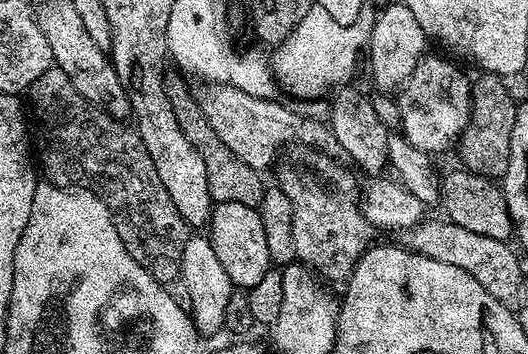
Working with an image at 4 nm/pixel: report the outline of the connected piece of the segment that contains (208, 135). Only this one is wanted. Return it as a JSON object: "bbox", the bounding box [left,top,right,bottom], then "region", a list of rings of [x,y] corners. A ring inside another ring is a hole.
{"bbox":[166,74,265,208],"region":[[[182,74],[166,76],[167,96],[169,105],[173,105],[173,114],[177,116],[177,125],[181,125],[181,133],[193,141],[197,153],[201,153],[201,161],[205,161],[205,177],[209,183],[209,193],[215,203],[224,203],[225,201],[241,201],[245,205],[258,208],[263,200],[265,183],[262,183],[260,172],[245,165],[233,150],[217,137],[209,121],[206,120],[205,113],[202,111],[202,105],[198,98],[191,96],[191,91],[187,88],[187,83],[182,79]]]}

